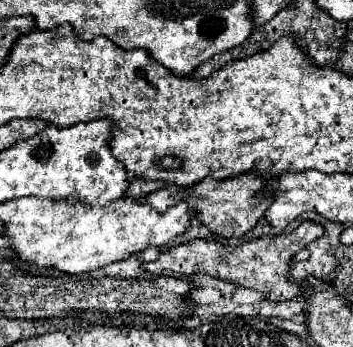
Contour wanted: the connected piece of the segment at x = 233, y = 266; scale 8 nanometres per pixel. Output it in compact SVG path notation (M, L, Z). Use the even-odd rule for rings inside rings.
M302 221L300 227L288 235L286 233L274 235L274 237L266 235L266 237L252 239L252 241L238 245L238 247L226 247L226 245L220 245L216 241L196 239L196 241L190 241L184 245L162 249L158 259L152 263L142 263L142 269L148 273L154 273L154 275L202 273L202 275L210 275L210 277L230 281L230 283L240 285L240 287L256 289L256 291L268 295L272 301L288 301L288 291L296 291L296 283L290 283L286 279L286 275L290 271L290 259L294 253L302 251L312 241L316 241L316 237L320 237L320 233L324 233L322 225L318 225L314 221Z

